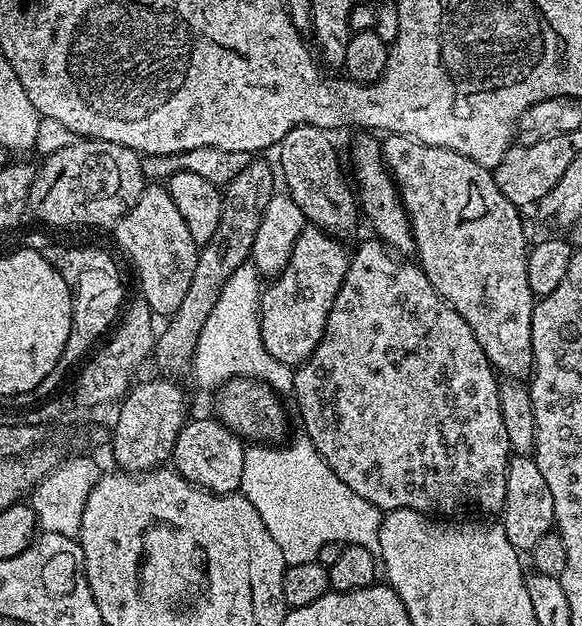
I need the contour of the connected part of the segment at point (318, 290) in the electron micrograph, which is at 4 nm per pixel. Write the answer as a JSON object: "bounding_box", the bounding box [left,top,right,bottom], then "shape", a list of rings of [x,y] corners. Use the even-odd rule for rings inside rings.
{"bounding_box":[261,226,350,366],"shape":[[[307,226],[299,234],[291,251],[289,264],[281,273],[272,277],[261,289],[261,337],[263,346],[267,346],[267,354],[271,358],[279,358],[279,362],[290,366],[299,366],[319,346],[323,338],[323,330],[327,326],[327,314],[331,314],[331,306],[335,302],[335,294],[339,294],[339,286],[343,286],[343,278],[349,269],[350,253],[345,252],[342,241],[321,228]]]}

